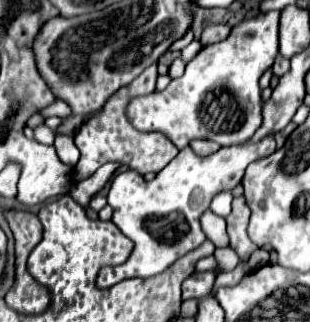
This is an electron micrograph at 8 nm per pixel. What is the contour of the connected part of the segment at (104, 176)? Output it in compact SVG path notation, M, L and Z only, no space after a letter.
M117 163L103 165L103 167L101 167L99 171L95 171L89 179L75 183L75 185L71 187L69 195L71 195L71 197L75 197L75 201L79 201L79 203L85 207L85 205L89 203L89 199L91 199L93 195L97 195L97 193L103 189L103 185L111 179L111 175L115 173L115 169L117 169L117 167L119 167Z

